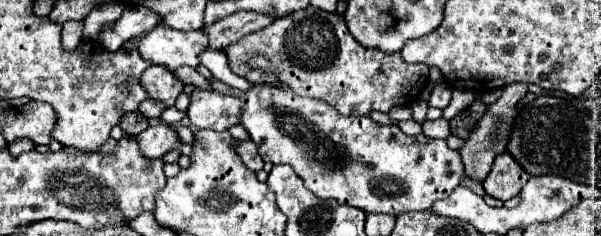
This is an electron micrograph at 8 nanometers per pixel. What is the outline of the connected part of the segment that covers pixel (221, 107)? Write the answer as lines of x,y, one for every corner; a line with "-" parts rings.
199,87
191,93
187,117
197,129
225,131
239,123
235,121
235,117
239,117
239,101
235,101
231,95

